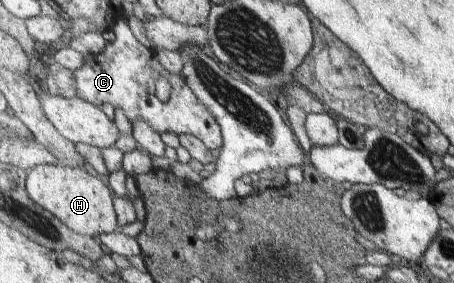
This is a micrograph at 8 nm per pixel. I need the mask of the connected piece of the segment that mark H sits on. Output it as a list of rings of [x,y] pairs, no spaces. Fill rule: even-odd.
[[[40,165],[28,172],[26,186],[31,199],[54,213],[68,228],[81,235],[98,236],[119,230],[113,192],[104,176],[89,174],[82,167]]]

